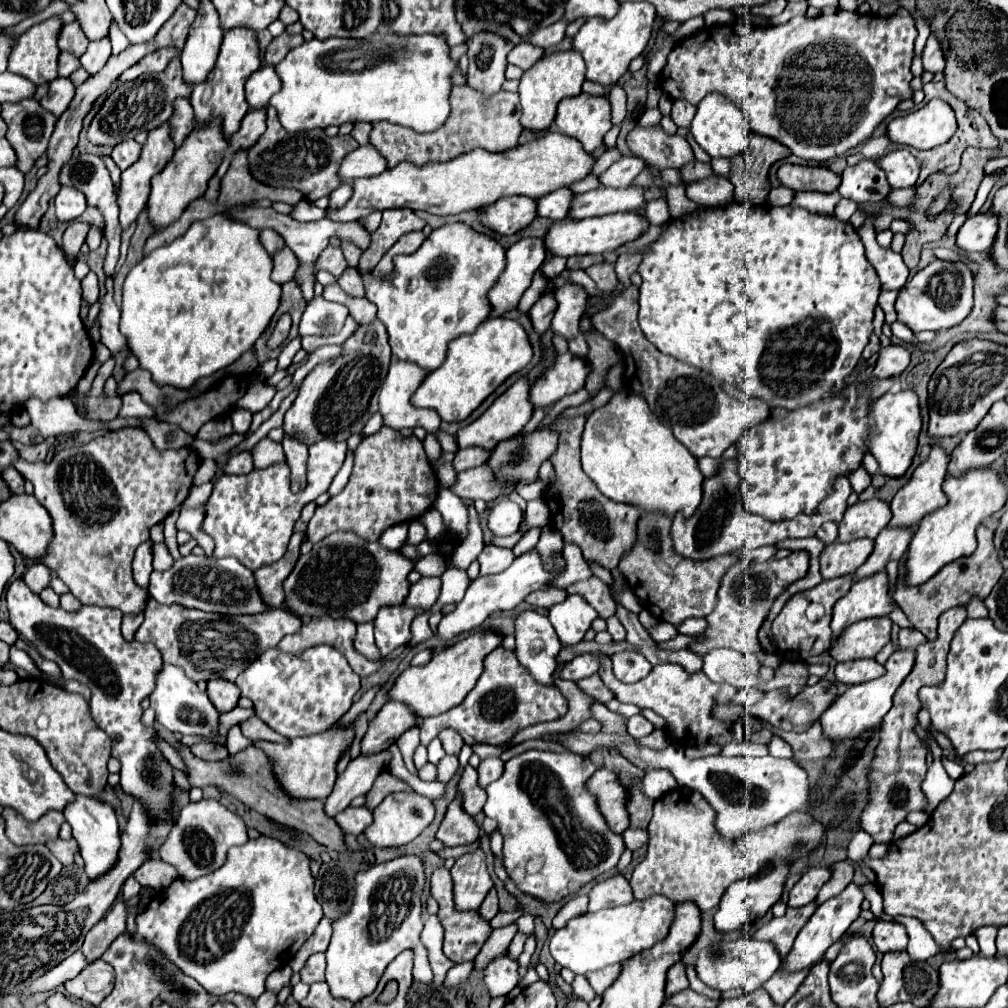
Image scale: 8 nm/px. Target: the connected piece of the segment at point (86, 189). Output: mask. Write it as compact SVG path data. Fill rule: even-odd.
M80 154L78 158L72 158L62 170L60 170L60 186L74 186L78 188L84 196L86 196L86 202L94 208L98 208L102 214L104 214L104 220L106 220L106 228L104 228L104 236L108 240L108 254L104 258L104 274L106 278L112 278L114 276L114 270L116 270L116 262L118 262L118 250L120 250L120 234L122 234L122 228L120 228L120 222L118 222L118 202L116 202L116 192L114 192L114 184L110 180L110 172L106 168L106 164L102 162L100 156L94 156L94 154Z

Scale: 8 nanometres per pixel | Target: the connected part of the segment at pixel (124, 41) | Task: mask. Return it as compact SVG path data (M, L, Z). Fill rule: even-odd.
M116 24L110 30L110 42L112 42L112 54L120 54L122 50L126 50L130 46L128 38L120 32L120 28Z

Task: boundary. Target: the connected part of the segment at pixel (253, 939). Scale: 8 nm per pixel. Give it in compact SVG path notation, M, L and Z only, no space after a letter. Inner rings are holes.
M260 836L248 840L244 846L230 848L224 866L216 872L196 880L178 878L170 888L160 890L156 898L150 900L148 908L136 916L136 932L212 996L238 992L258 998L266 990L268 974L292 960L300 946L312 936L320 918L322 908L314 896L314 878L310 874L308 858L278 840Z

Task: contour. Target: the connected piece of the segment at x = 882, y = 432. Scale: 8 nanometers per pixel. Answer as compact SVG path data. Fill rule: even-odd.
M900 390L896 394L884 394L878 398L870 410L870 418L874 420L876 432L872 434L870 452L878 460L878 468L882 476L900 478L912 464L918 446L918 434L922 430L922 416L918 406L918 396L912 390Z

